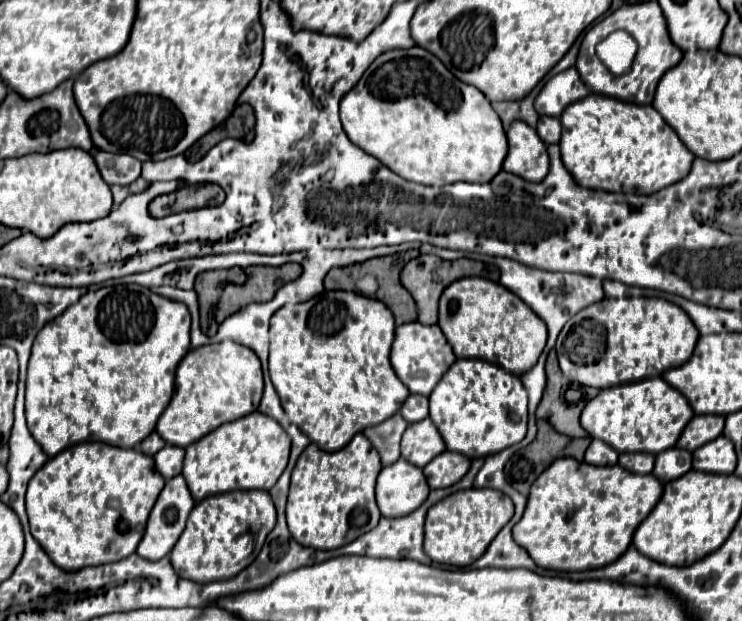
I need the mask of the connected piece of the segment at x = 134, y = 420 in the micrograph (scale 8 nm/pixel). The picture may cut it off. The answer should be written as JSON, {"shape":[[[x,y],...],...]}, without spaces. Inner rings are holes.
{"shape":[[[115,285],[87,291],[71,309],[49,321],[35,339],[25,415],[35,441],[53,457],[81,441],[103,441],[115,447],[137,447],[147,437],[173,395],[179,361],[189,351],[191,315],[179,301],[161,297],[141,285]]]}

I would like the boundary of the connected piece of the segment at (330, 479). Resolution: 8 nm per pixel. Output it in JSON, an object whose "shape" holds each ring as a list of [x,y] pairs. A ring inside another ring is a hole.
{"shape":[[[357,433],[335,453],[321,451],[311,443],[297,459],[291,475],[287,501],[287,525],[291,537],[305,547],[337,549],[371,531],[381,517],[375,503],[375,479],[379,471],[379,453],[363,433]]]}

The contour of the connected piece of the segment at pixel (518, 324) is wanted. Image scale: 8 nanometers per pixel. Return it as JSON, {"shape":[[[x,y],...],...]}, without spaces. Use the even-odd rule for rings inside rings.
{"shape":[[[463,277],[463,279],[451,283],[443,291],[443,295],[439,299],[439,327],[443,329],[449,345],[453,347],[455,357],[483,359],[493,365],[501,365],[503,369],[507,369],[509,373],[515,373],[515,375],[523,375],[525,371],[529,371],[535,365],[535,361],[539,359],[539,355],[545,347],[545,341],[547,341],[545,323],[527,305],[523,305],[523,301],[519,301],[519,297],[515,297],[515,293],[511,293],[509,289],[503,289],[503,285],[498,282],[487,281],[483,277]]]}

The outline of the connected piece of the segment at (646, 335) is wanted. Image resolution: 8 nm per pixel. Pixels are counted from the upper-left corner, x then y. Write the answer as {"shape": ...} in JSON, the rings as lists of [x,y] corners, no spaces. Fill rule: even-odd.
{"shape":[[[637,297],[637,299],[603,299],[581,309],[575,317],[567,321],[563,331],[557,339],[557,357],[563,375],[579,385],[585,387],[615,387],[621,383],[641,381],[649,377],[659,377],[667,369],[683,365],[697,343],[699,331],[695,329],[693,321],[679,309],[679,305],[659,299],[659,297]]]}

